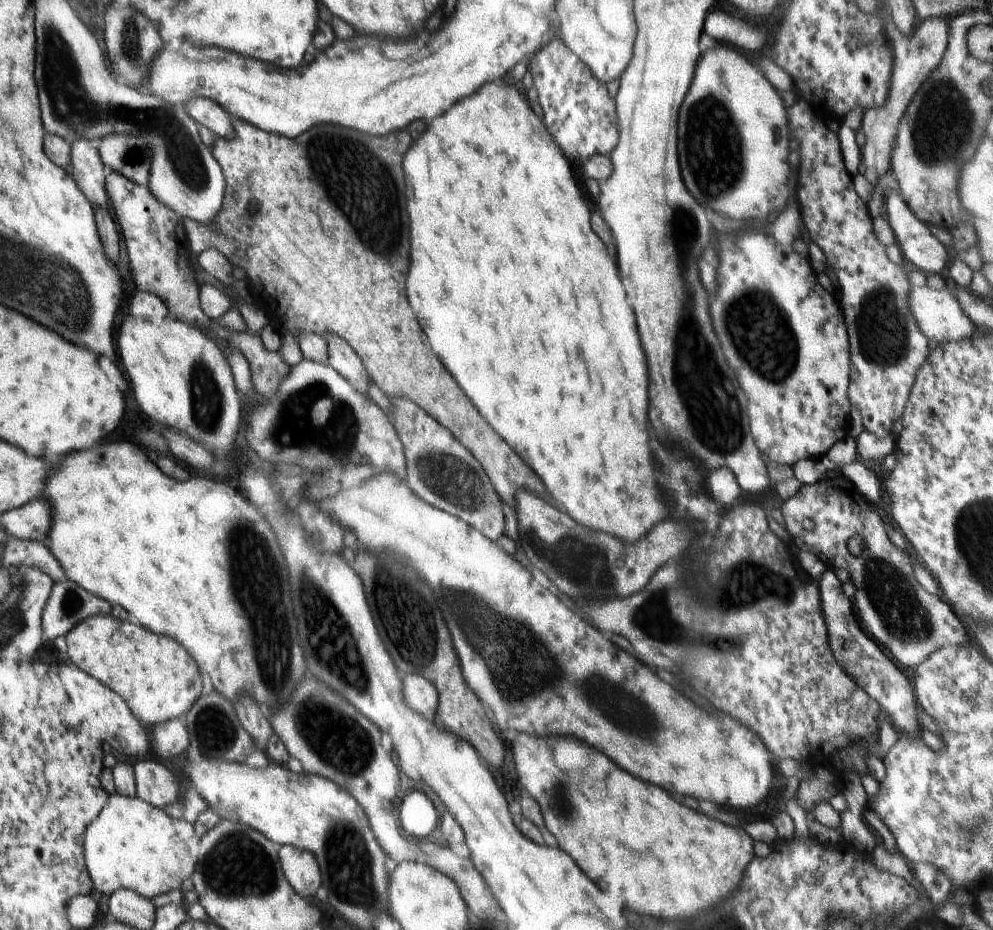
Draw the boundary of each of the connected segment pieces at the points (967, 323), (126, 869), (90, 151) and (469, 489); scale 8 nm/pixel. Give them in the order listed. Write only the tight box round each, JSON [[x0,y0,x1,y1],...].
[[910,287,976,344],[84,794,199,899],[71,138,108,212],[389,398,505,543]]

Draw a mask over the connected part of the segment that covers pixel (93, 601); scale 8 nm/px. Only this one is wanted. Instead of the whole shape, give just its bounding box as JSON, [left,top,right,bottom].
[42,579,111,638]

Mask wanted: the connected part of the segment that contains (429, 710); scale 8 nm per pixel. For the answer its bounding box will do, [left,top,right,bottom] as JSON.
[402,674,438,721]

